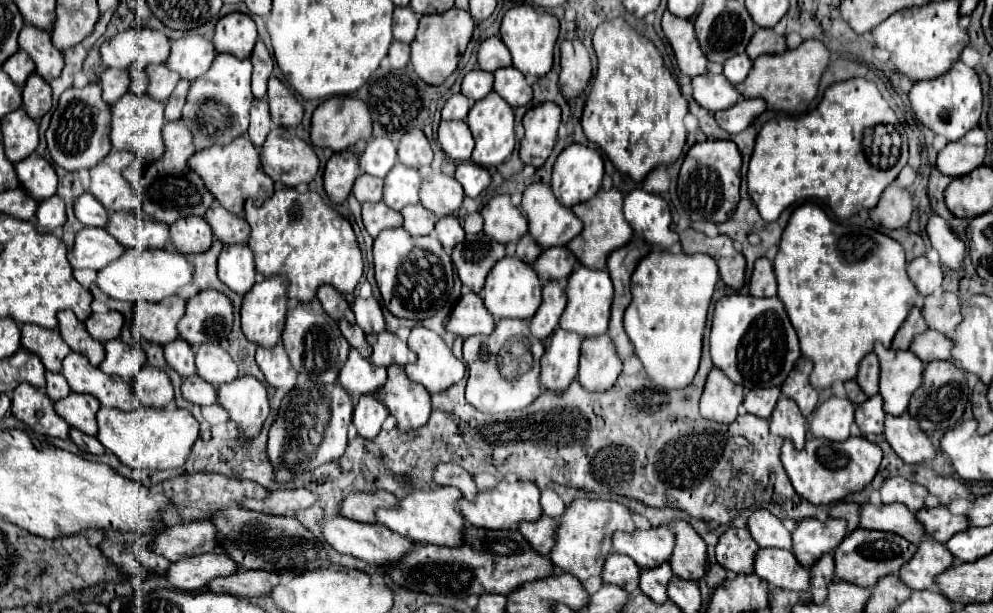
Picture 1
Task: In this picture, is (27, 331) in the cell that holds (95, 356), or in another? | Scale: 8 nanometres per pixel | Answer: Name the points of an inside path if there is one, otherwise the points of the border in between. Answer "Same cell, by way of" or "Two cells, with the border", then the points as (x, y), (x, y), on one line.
Two cells, with the border (57, 328), (59, 330), (59, 333), (61, 334), (61, 337), (65, 340), (65, 343), (67, 343), (67, 345), (69, 345), (69, 347), (72, 350)

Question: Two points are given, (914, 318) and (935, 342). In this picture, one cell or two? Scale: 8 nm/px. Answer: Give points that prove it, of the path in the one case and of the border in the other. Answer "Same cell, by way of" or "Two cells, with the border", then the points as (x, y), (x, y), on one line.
Two cells, with the border (909, 350), (910, 344), (912, 344), (913, 337), (916, 337), (919, 333), (924, 333), (928, 328)

